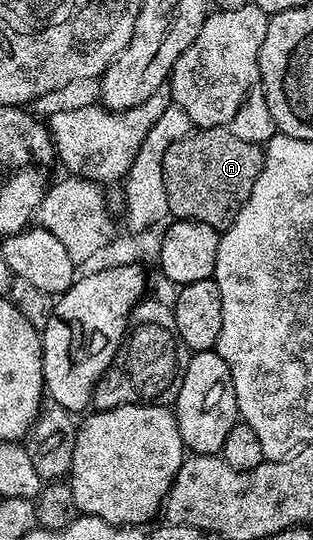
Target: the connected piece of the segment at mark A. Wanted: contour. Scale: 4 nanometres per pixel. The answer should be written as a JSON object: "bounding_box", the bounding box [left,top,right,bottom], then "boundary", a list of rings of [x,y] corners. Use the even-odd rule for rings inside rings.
{"bounding_box":[163,127,264,231],"boundary":[[[200,127],[192,130],[191,134],[181,141],[169,145],[165,153],[163,180],[168,212],[175,215],[176,220],[192,219],[209,225],[214,231],[226,231],[245,205],[249,193],[253,193],[253,185],[263,168],[263,152],[264,148],[260,144],[241,141],[241,137],[233,137],[233,133],[220,127]]]}

